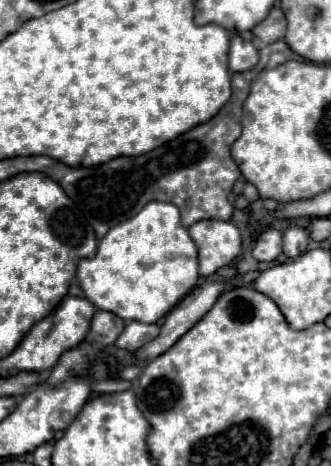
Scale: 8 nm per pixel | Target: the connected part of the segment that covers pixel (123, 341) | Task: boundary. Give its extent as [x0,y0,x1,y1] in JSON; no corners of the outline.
[115,322,159,352]

